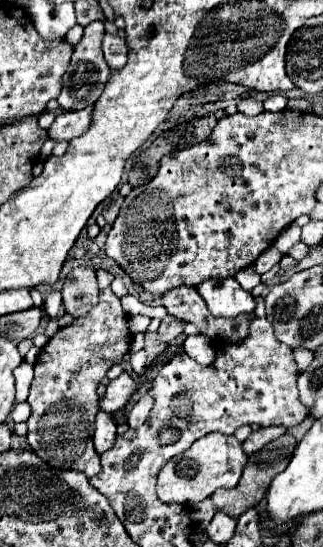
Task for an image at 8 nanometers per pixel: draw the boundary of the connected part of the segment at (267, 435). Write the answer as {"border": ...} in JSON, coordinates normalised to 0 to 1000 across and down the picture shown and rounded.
{"border":[[[808,781],[771,795],[771,803],[752,810],[752,821],[759,821],[759,828],[777,832],[777,828],[802,824],[808,817],[820,817],[833,806],[870,799],[876,792],[882,792],[882,781]]]}

